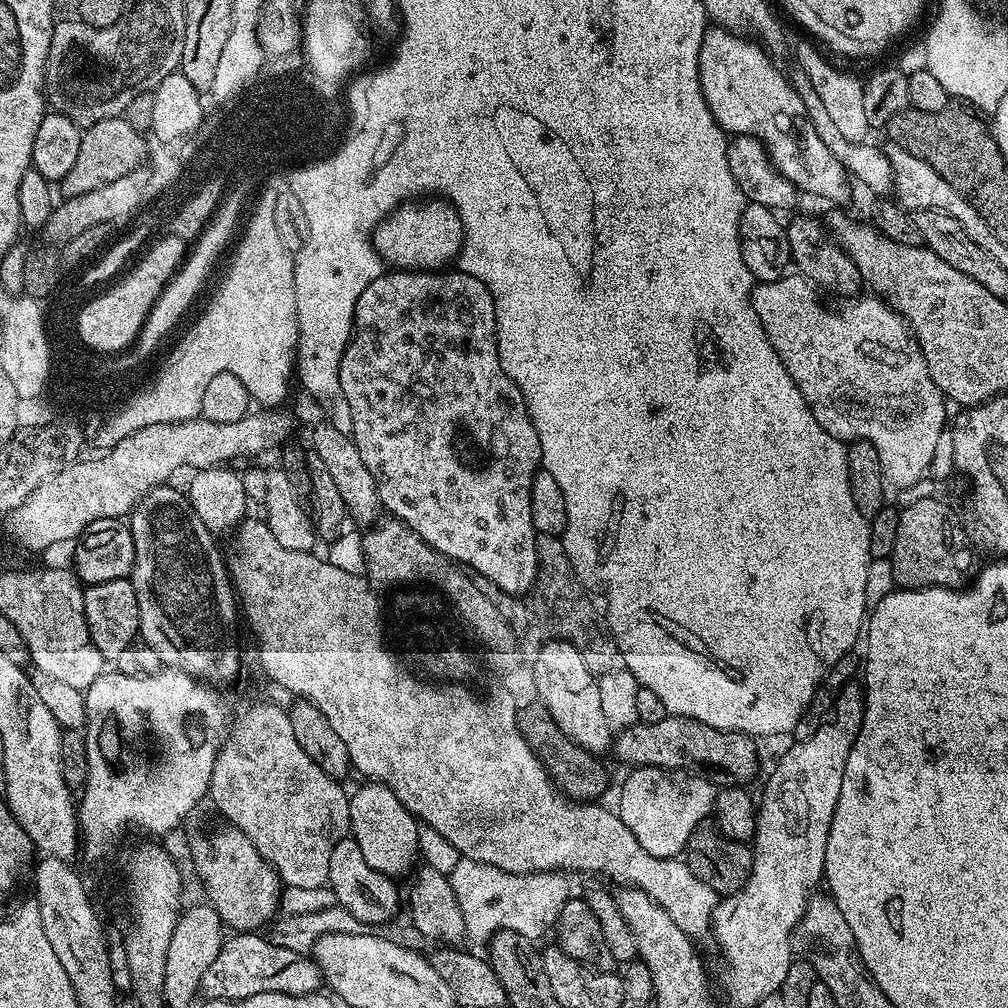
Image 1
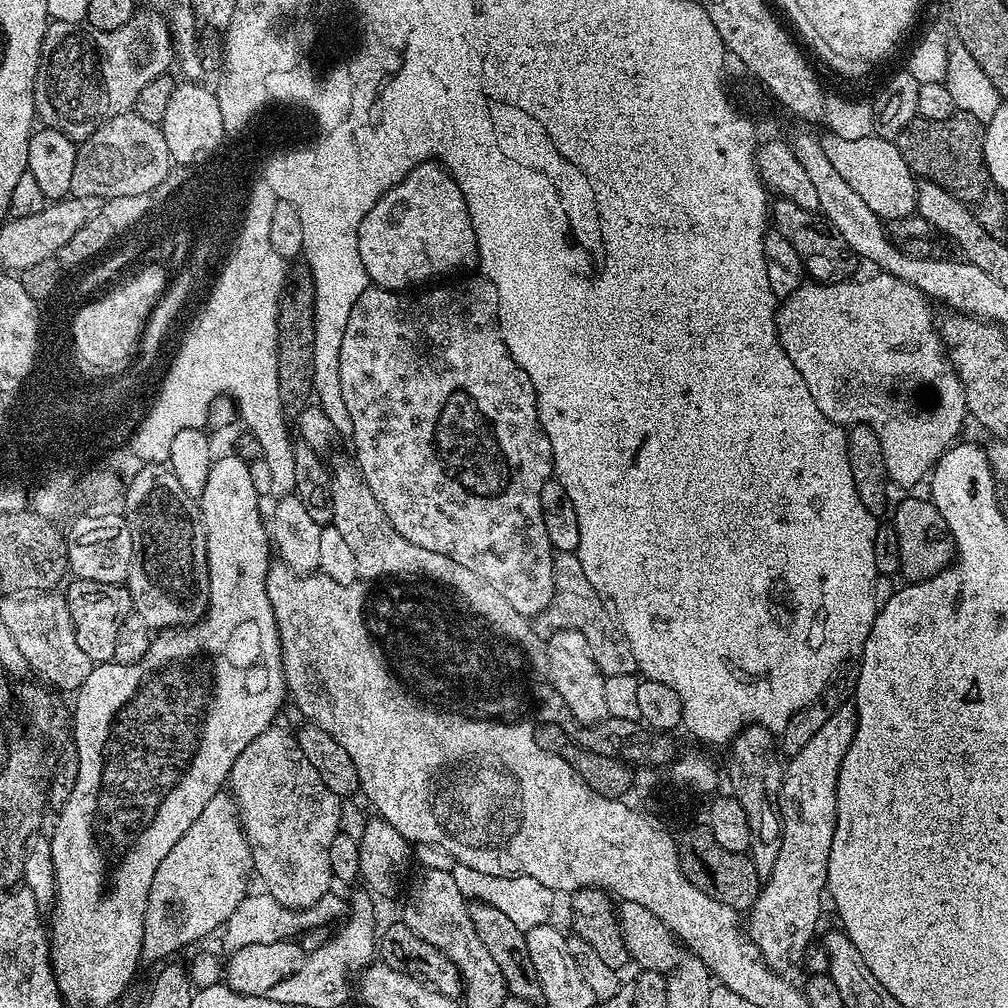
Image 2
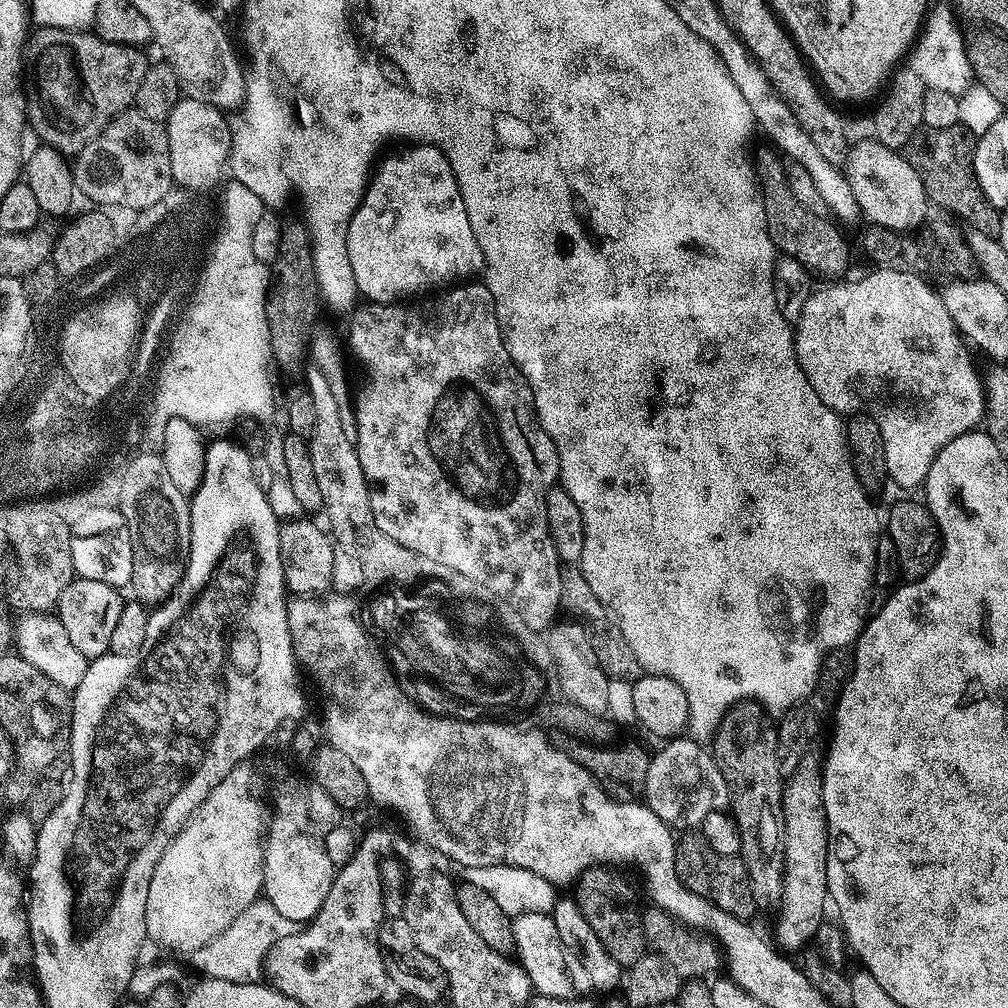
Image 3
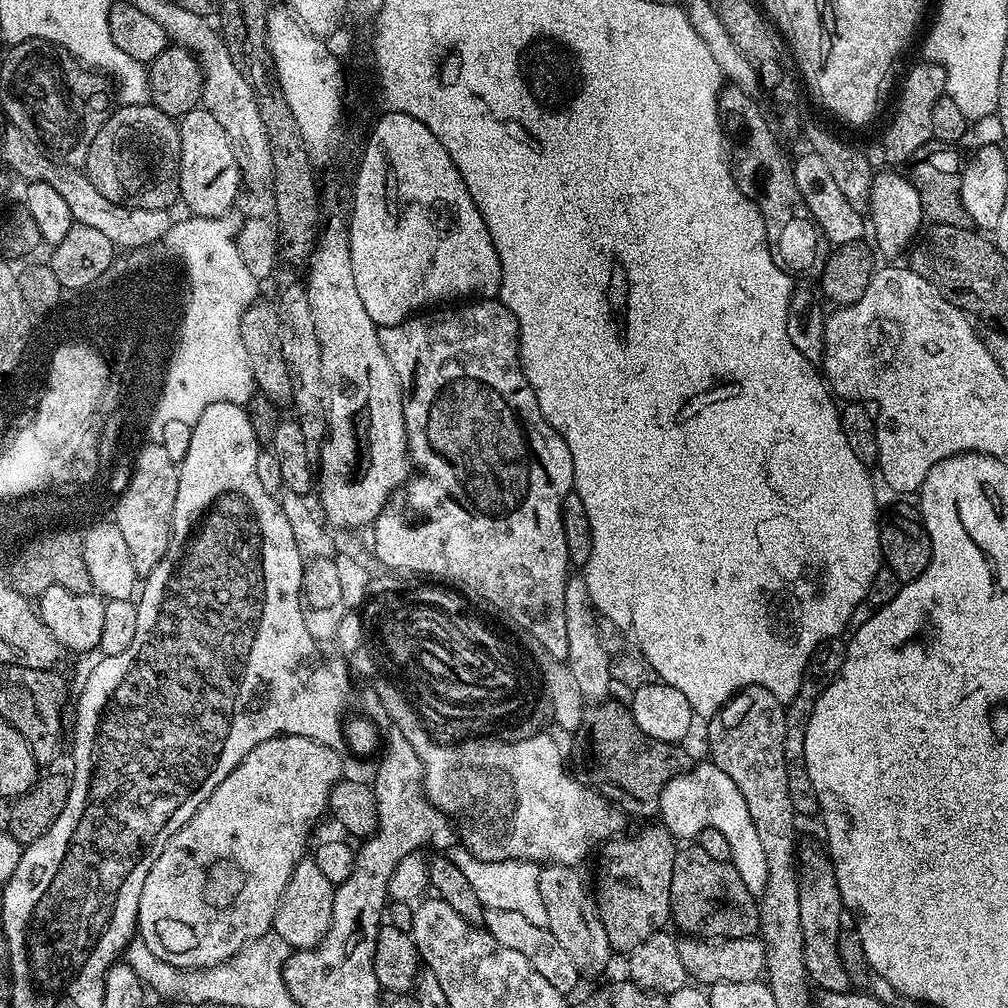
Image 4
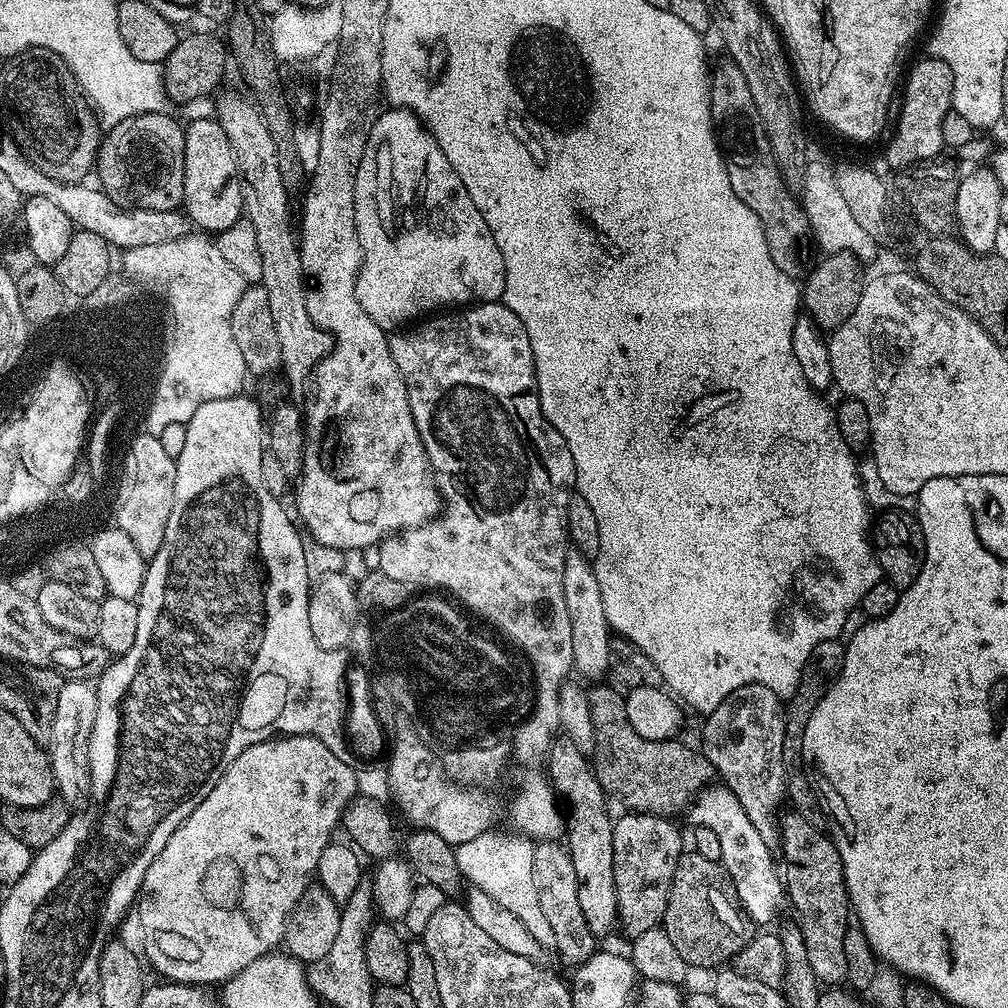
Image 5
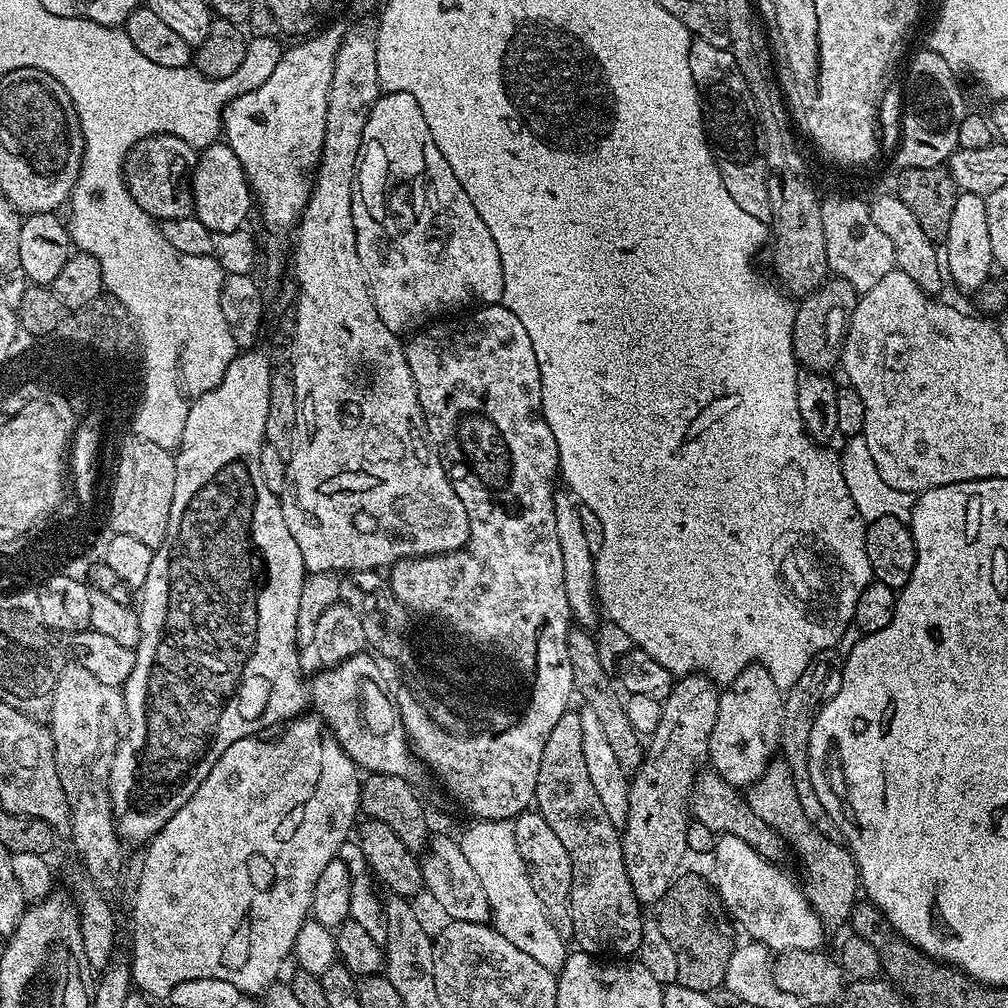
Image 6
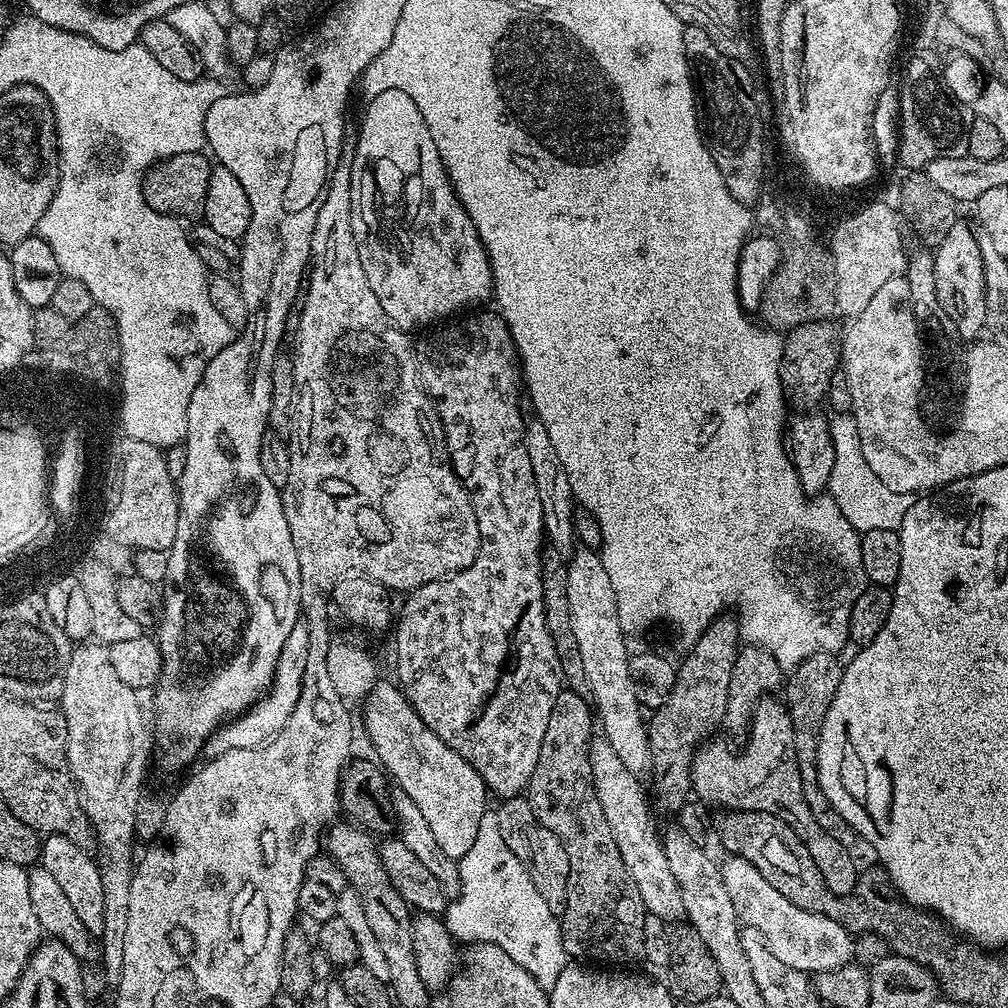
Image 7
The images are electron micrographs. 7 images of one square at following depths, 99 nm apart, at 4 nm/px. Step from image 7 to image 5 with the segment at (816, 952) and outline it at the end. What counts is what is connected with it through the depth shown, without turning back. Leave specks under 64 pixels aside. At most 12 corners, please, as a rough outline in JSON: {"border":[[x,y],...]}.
{"border":[[729,788],[703,793],[692,824],[720,863],[753,925],[786,908],[781,869]]}

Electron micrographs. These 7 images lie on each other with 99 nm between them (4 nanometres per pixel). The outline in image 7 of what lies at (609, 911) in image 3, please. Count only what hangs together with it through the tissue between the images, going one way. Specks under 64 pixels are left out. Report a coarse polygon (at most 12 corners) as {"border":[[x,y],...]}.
{"border":[[721,614],[679,661],[647,725],[664,808],[692,792],[692,760],[723,725],[739,623]]}

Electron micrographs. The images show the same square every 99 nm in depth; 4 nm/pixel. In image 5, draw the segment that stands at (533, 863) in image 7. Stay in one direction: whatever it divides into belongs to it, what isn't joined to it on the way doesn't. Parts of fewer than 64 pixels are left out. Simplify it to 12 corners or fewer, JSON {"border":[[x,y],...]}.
{"border":[[560,843],[534,847],[534,887],[555,951],[575,966],[598,948]]}

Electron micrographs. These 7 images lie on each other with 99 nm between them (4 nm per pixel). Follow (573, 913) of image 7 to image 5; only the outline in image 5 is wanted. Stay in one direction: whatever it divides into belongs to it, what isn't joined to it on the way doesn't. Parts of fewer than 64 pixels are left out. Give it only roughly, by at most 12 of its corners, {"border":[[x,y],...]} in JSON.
{"border":[[567,738],[546,776],[568,799],[566,849],[593,935],[617,931],[614,820],[589,757]]}

